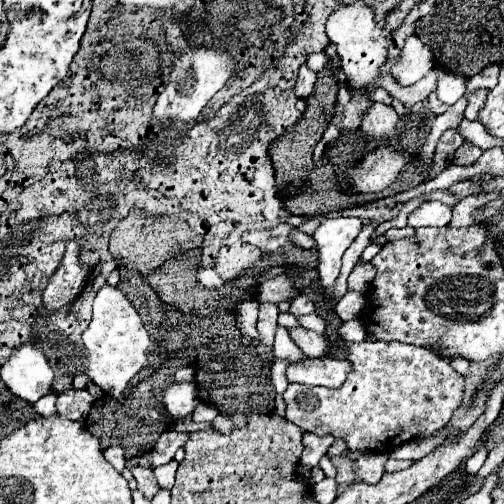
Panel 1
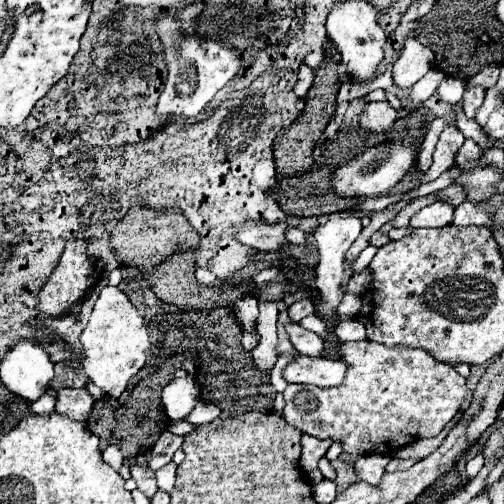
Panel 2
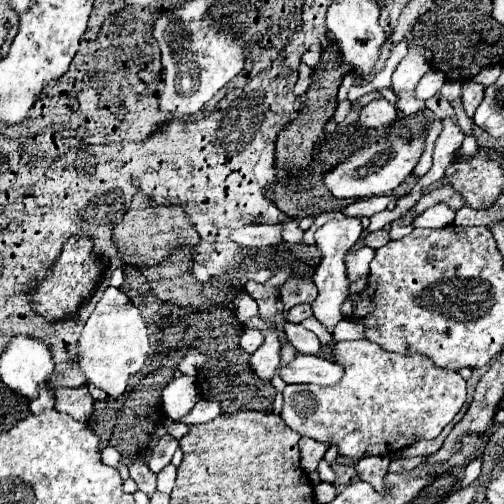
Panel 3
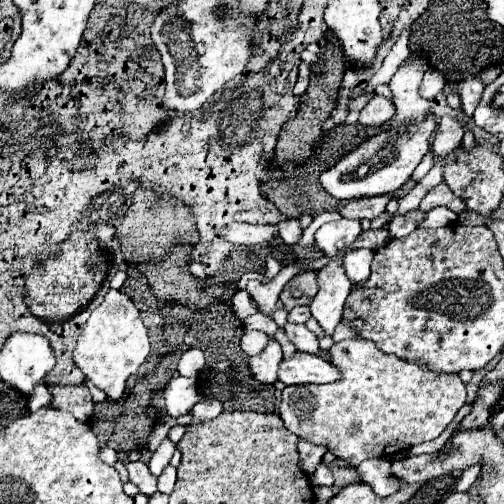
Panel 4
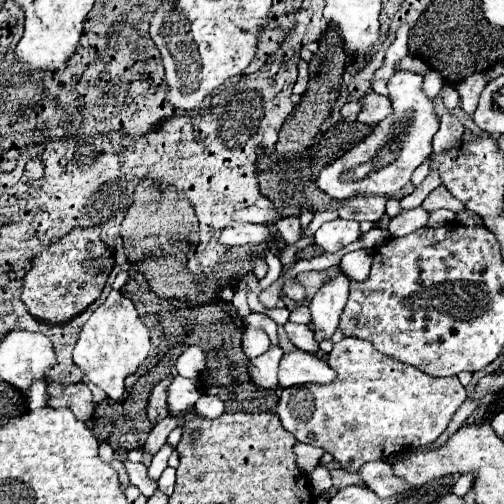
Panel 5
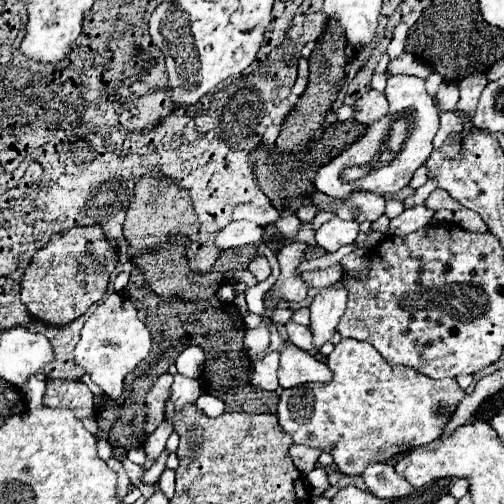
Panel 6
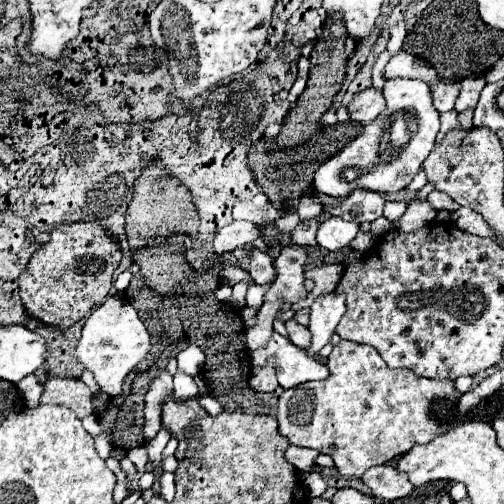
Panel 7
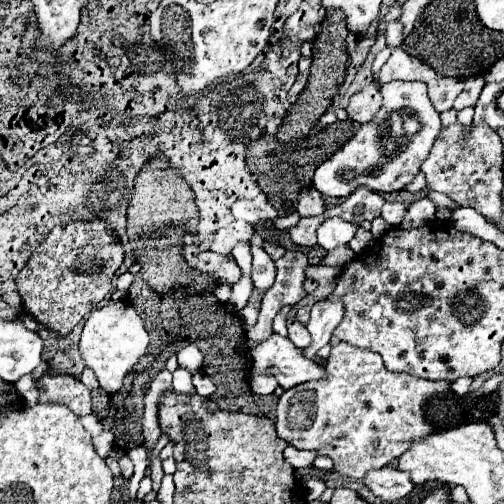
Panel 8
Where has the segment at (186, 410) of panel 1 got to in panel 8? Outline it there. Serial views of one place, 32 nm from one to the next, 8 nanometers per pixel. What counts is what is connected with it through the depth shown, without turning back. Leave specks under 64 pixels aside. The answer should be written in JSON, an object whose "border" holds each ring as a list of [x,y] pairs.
{"border":[[[178,366],[174,372],[174,392],[178,394],[194,394],[194,386],[192,386],[192,374],[184,368]]]}

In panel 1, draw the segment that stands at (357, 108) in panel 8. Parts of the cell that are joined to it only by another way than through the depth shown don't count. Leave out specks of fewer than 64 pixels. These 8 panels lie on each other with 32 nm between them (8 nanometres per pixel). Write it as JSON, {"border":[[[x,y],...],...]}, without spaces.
{"border":[[[372,102],[362,116],[362,130],[374,138],[394,138],[398,114],[392,106],[382,102]]]}

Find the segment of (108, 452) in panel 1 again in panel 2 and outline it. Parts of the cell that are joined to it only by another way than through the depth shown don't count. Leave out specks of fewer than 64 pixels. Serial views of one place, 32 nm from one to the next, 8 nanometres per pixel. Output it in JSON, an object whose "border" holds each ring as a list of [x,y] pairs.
{"border":[[[108,446],[108,448],[102,452],[102,458],[104,458],[104,462],[110,464],[114,470],[120,470],[122,460],[124,460],[122,452],[120,452],[116,446]]]}

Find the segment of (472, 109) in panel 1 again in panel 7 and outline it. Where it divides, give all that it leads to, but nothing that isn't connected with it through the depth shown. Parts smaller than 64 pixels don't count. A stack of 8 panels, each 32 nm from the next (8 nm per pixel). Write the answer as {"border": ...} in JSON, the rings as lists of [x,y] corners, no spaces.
{"border":[[[468,76],[468,78],[464,78],[462,80],[462,92],[456,98],[454,110],[456,112],[462,112],[466,108],[476,108],[476,102],[478,102],[480,92],[482,92],[484,86],[486,86],[484,76]]]}

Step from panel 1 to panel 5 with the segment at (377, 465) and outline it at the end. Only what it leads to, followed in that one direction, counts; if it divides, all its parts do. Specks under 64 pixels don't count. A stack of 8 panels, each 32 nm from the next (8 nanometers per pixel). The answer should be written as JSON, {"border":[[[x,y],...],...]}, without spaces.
{"border":[[[366,462],[360,470],[360,476],[364,478],[366,486],[380,498],[390,498],[396,494],[404,494],[408,492],[410,484],[402,478],[398,478],[392,472],[392,466],[388,462]]]}

